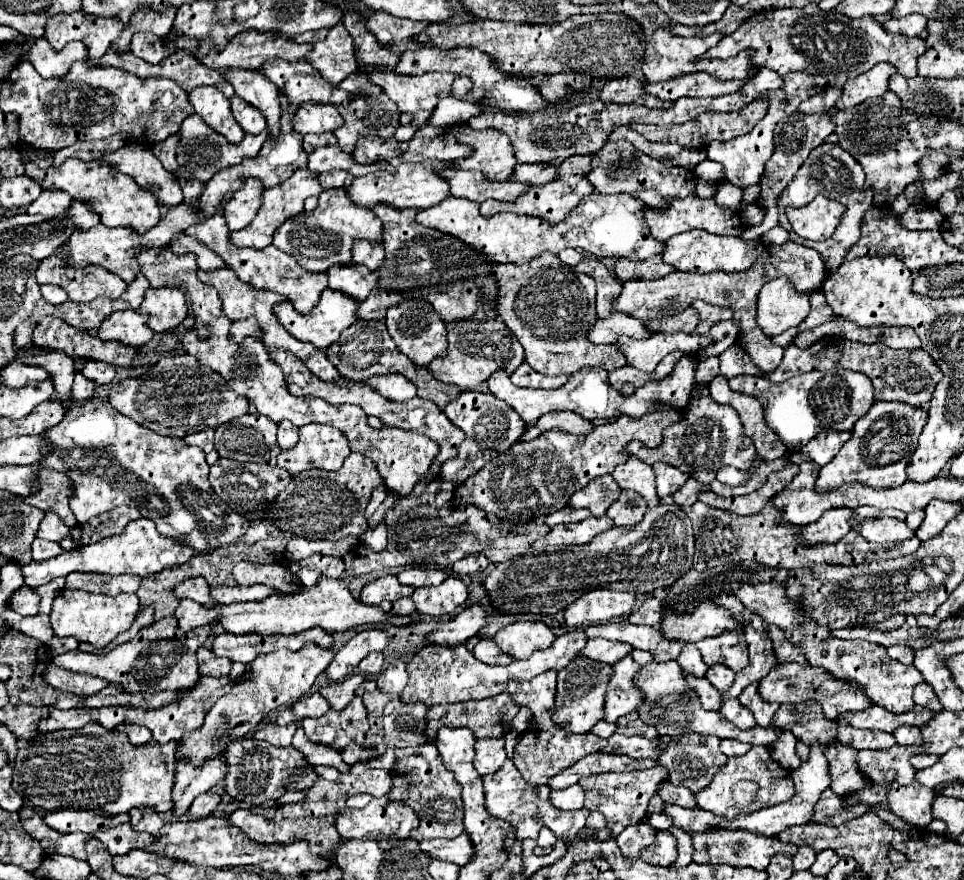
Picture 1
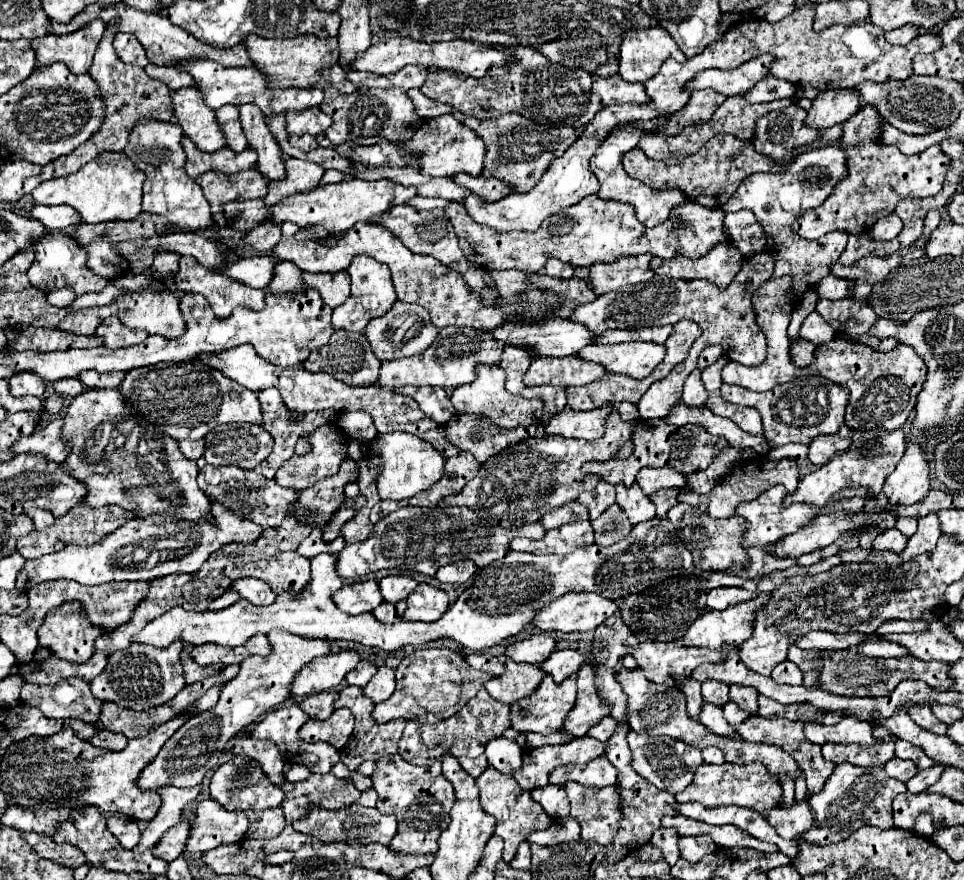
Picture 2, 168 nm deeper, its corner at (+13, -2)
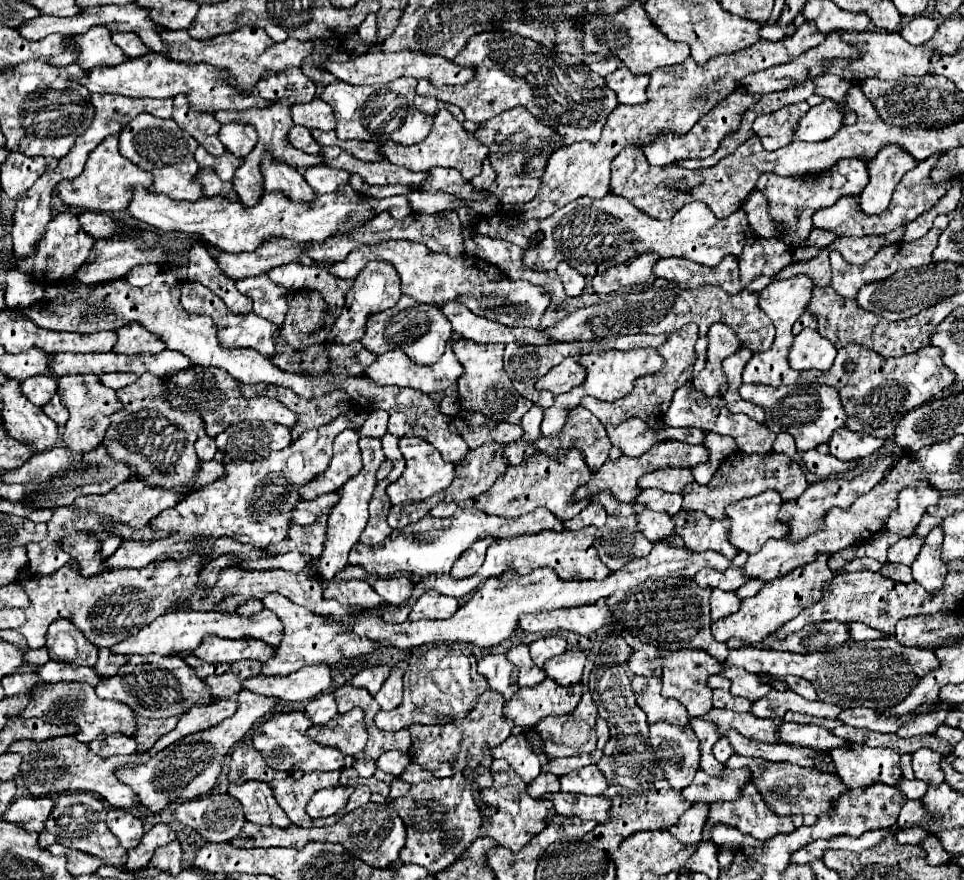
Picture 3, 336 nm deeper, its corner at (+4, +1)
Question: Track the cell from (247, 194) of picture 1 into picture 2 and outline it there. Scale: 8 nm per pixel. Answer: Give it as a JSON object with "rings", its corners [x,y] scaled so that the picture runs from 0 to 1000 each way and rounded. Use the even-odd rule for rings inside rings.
{"rings":[[[263,191],[247,198],[224,198],[224,195],[210,198],[207,214],[212,216],[212,223],[218,230],[222,252],[228,259],[234,259],[239,255],[237,245],[232,243],[232,234],[237,230],[253,227],[253,225],[266,227],[276,223],[276,207],[272,198]]]}

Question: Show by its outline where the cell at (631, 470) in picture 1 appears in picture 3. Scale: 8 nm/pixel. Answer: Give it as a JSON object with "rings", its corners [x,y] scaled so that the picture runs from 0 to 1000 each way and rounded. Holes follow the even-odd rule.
{"rings":[[[669,578],[667,583],[661,585],[661,590],[663,590],[665,606],[675,617],[684,617],[684,615],[688,615],[688,613],[698,608],[698,592],[696,592],[694,585],[686,585],[686,583]]]}

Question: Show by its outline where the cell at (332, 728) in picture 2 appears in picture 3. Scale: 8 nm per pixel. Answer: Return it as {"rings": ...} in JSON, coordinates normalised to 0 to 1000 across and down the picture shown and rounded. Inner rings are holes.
{"rings":[[[368,803],[358,813],[348,813],[337,826],[323,826],[318,838],[331,847],[350,849],[356,858],[368,860],[381,844],[377,808]]]}

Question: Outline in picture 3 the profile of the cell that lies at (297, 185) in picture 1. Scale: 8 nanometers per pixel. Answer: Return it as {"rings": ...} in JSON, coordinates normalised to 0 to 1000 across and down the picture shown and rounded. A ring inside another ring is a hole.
{"rings":[[[329,188],[329,190],[321,190],[321,194],[316,194],[316,201],[321,201],[321,210],[327,215],[327,219],[348,219],[350,215],[362,208],[364,197],[356,192]]]}

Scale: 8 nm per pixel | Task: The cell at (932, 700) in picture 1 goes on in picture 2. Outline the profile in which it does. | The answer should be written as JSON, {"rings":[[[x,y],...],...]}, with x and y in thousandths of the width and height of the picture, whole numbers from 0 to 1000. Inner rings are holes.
{"rings":[[[946,800],[946,802],[942,802],[942,811],[944,811],[944,816],[946,816],[952,825],[956,825],[959,830],[969,832],[969,834],[981,834],[981,823],[977,823],[977,820],[967,811],[965,802],[950,802],[950,800]]]}

